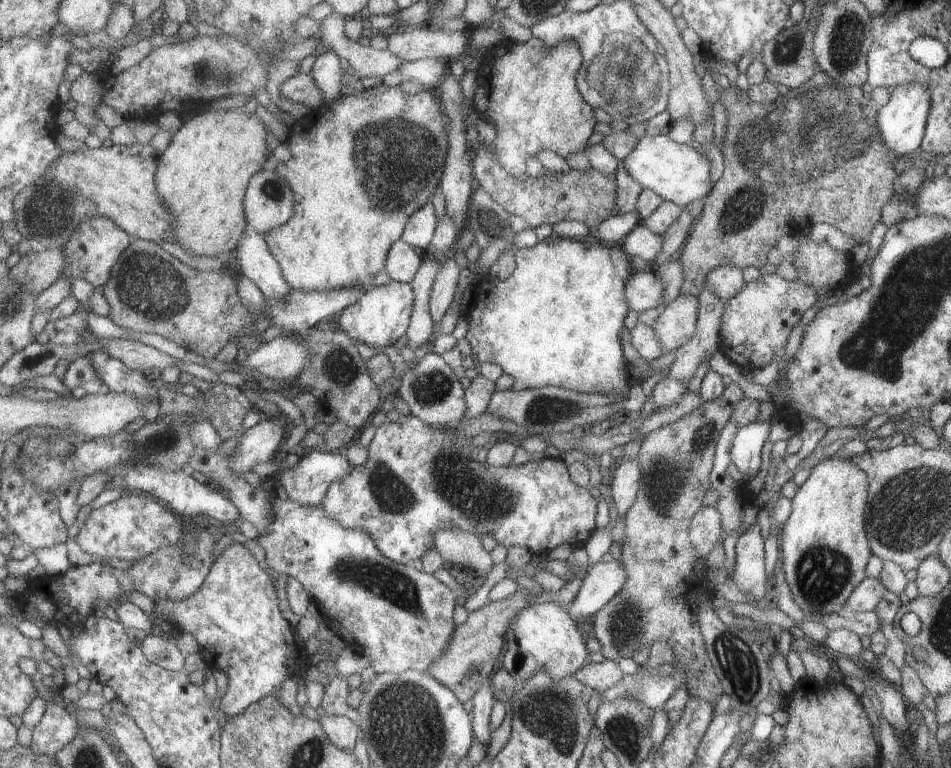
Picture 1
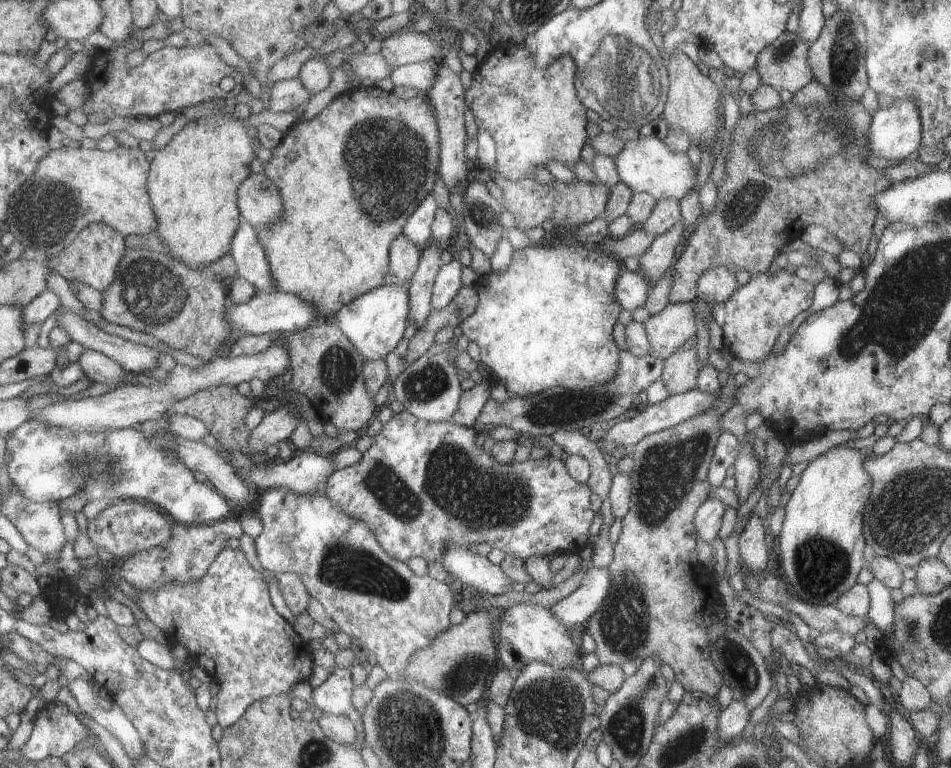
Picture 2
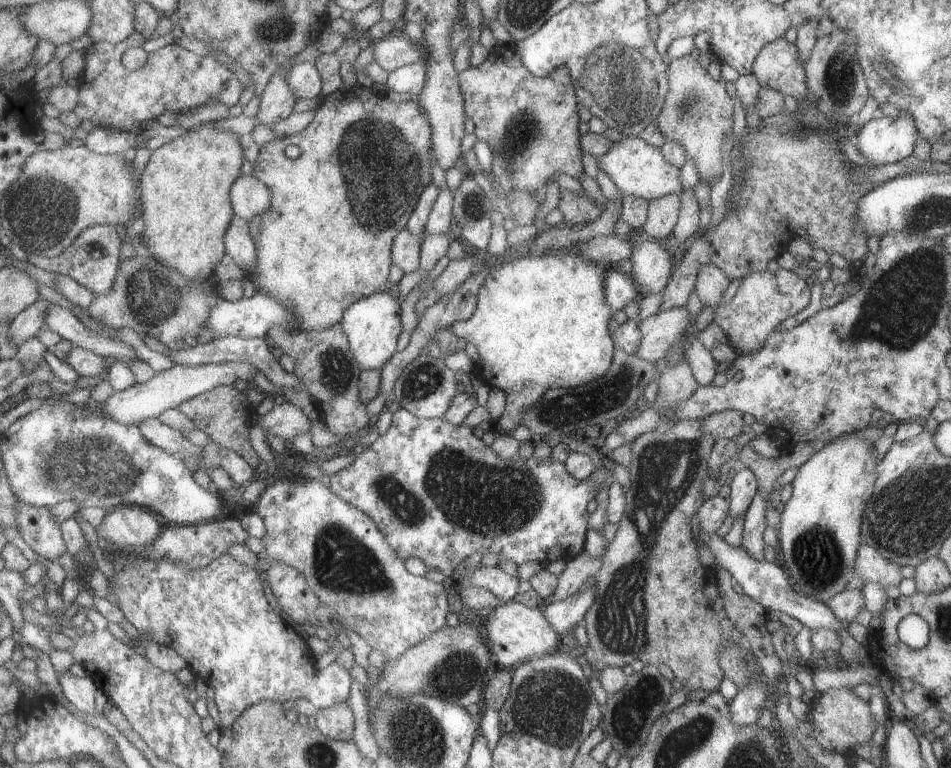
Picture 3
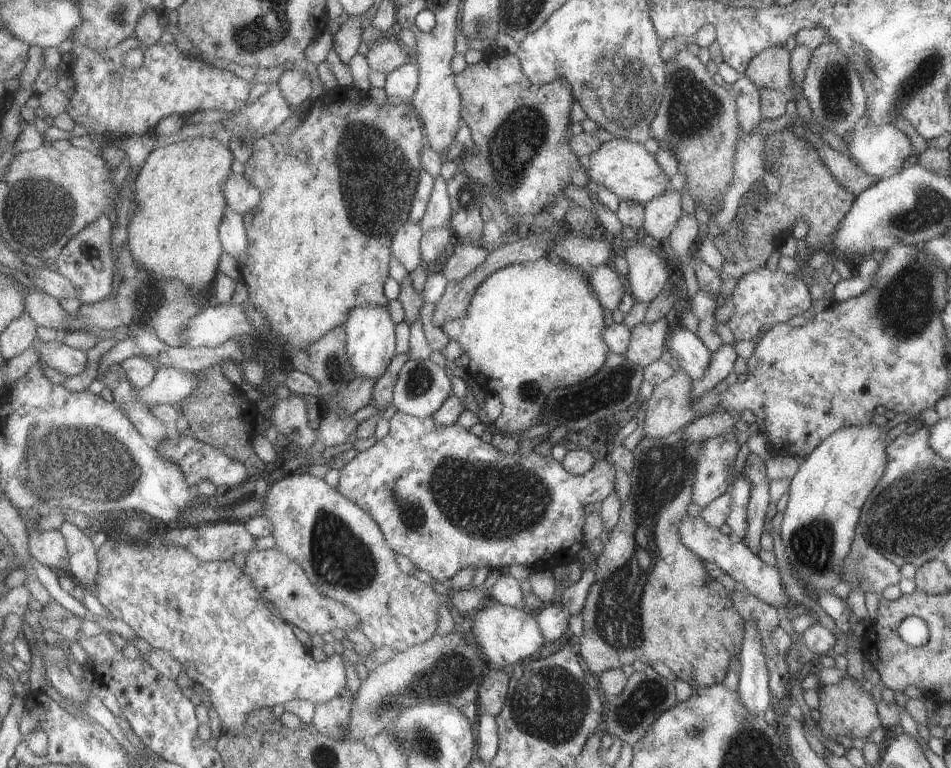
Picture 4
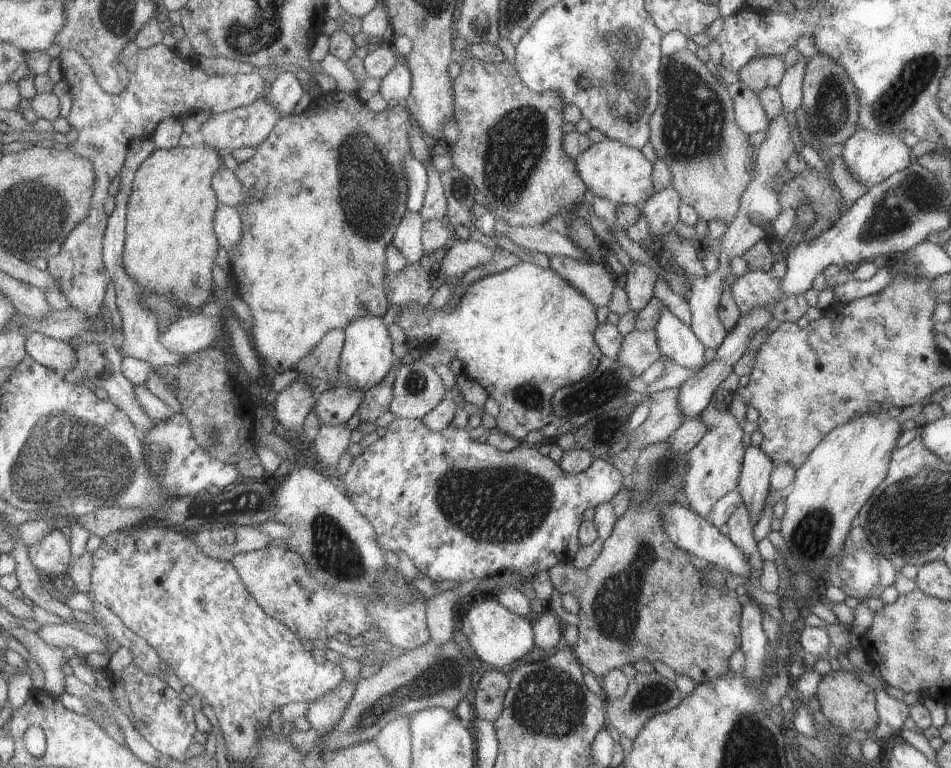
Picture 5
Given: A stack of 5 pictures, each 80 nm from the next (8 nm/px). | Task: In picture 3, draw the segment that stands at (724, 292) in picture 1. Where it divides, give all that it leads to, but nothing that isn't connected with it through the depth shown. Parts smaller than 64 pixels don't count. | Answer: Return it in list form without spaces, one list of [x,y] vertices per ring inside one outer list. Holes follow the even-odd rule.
[[[701,265],[696,274],[695,292],[702,306],[712,306],[721,298],[730,280],[715,265]]]

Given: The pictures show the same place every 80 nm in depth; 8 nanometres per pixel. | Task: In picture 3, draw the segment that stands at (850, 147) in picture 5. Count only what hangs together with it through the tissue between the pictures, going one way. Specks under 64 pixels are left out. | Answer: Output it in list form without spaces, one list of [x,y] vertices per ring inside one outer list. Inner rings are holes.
[[[904,111],[897,120],[877,113],[855,134],[854,144],[869,165],[893,164],[913,152],[918,132],[914,120]]]

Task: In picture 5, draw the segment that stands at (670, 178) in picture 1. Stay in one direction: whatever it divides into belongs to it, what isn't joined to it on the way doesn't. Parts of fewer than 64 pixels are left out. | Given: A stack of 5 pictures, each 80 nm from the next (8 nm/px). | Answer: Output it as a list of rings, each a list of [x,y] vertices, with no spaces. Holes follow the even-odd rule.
[[[604,139],[591,143],[572,159],[574,171],[592,195],[610,200],[614,205],[633,205],[638,208],[652,192],[652,164],[639,149],[625,146],[616,140]]]

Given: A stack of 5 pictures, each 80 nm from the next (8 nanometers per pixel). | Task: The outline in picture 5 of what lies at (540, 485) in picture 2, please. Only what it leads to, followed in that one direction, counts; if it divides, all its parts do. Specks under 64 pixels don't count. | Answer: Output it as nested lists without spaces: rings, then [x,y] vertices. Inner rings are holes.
[[[395,417],[386,426],[385,434],[363,449],[355,459],[351,461],[346,474],[339,477],[345,487],[347,495],[359,514],[362,514],[367,522],[372,526],[376,534],[376,543],[387,552],[405,553],[414,564],[419,574],[428,576],[432,582],[442,580],[455,580],[455,582],[467,582],[467,580],[477,581],[482,578],[494,577],[496,574],[517,573],[520,576],[521,586],[524,582],[529,582],[532,576],[541,570],[549,570],[554,564],[569,562],[573,560],[575,552],[580,547],[577,540],[577,529],[582,523],[583,510],[595,508],[597,505],[610,501],[621,488],[625,487],[631,492],[631,482],[628,481],[609,460],[602,458],[593,459],[593,462],[577,474],[566,474],[554,464],[549,457],[541,455],[537,448],[521,442],[520,446],[510,451],[498,451],[486,442],[479,444],[475,439],[469,437],[465,429],[458,429],[449,424],[438,431],[430,431],[421,419],[408,419]]]

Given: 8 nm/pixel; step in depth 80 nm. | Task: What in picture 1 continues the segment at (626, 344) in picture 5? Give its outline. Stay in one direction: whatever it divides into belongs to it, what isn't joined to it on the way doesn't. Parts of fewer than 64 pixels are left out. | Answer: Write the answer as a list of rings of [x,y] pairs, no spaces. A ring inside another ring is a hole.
[[[679,293],[650,325],[665,354],[685,344],[695,332],[698,302],[696,297]]]

